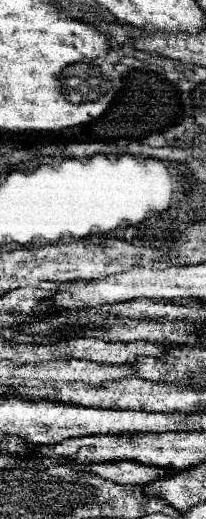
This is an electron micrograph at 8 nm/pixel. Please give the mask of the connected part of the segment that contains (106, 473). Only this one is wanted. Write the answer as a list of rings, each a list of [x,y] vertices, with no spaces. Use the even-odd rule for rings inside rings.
[[[111,461],[111,463],[97,463],[97,465],[71,465],[75,469],[91,471],[103,479],[125,483],[125,485],[147,485],[153,479],[169,475],[163,467],[149,467],[137,461]]]

